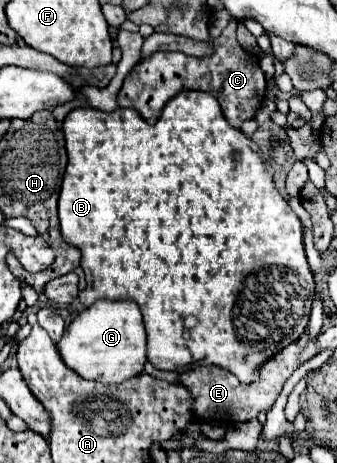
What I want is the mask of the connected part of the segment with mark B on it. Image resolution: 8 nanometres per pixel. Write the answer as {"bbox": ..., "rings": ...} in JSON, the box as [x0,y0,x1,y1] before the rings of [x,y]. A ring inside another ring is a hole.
{"bbox":[58,92,314,382],"rings":[[[180,92],[174,96],[162,110],[158,122],[146,124],[144,118],[132,108],[116,108],[114,112],[102,112],[96,108],[76,108],[62,122],[68,166],[64,172],[60,198],[58,198],[58,218],[60,218],[60,234],[68,244],[74,244],[82,252],[80,268],[84,270],[86,288],[80,292],[80,302],[84,306],[94,304],[96,300],[134,300],[144,316],[146,334],[148,334],[148,360],[160,370],[182,372],[188,366],[200,364],[218,364],[232,374],[236,374],[242,382],[254,380],[254,368],[266,362],[266,358],[274,356],[282,346],[298,340],[304,328],[308,326],[310,306],[314,296],[314,278],[304,254],[302,242],[302,222],[296,212],[290,208],[288,200],[276,190],[272,180],[272,168],[266,160],[260,158],[254,142],[240,130],[232,128],[220,110],[218,100],[208,92]],[[188,318],[194,318],[196,324],[186,324]]]}

